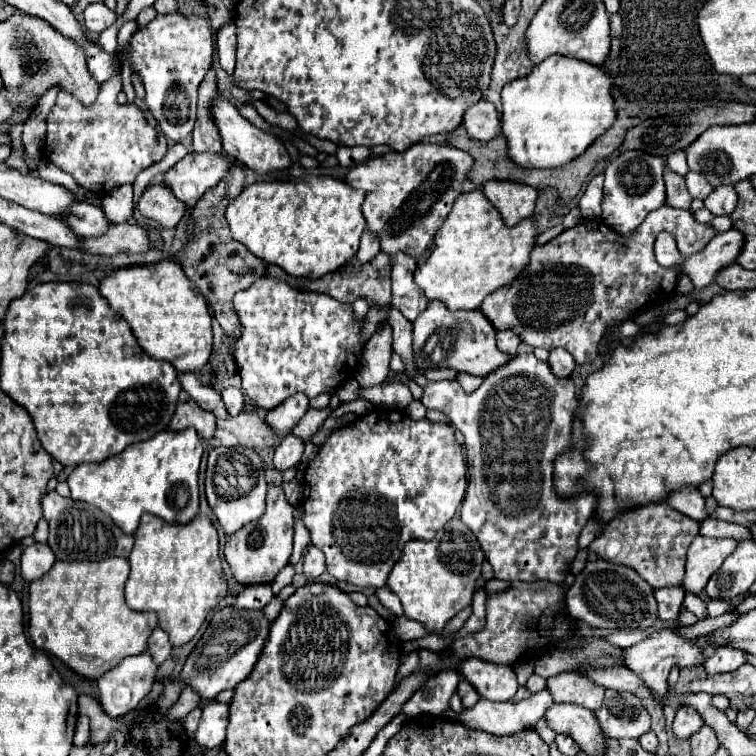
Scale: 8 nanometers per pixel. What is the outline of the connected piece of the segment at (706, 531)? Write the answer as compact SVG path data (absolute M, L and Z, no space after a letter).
M707 518L701 522L701 536L715 536L715 538L731 536L737 540L753 540L749 528L729 524L729 522L721 522L721 520L713 520L713 518Z

